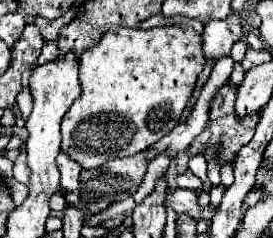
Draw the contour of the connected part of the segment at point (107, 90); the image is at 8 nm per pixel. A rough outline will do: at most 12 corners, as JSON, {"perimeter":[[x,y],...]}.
{"perimeter":[[190,25],[110,27],[80,57],[62,151],[84,169],[178,125]]}

